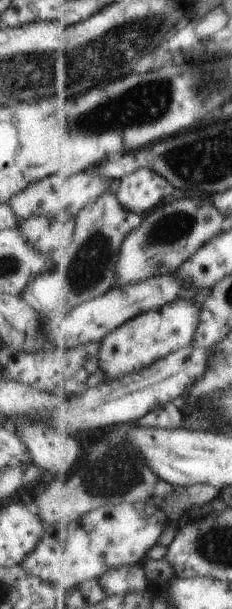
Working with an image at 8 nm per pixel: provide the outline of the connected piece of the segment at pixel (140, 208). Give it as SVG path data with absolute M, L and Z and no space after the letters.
M136 170L123 176L120 181L117 197L131 213L144 214L152 210L166 198L168 190L172 192L170 181L152 170Z

